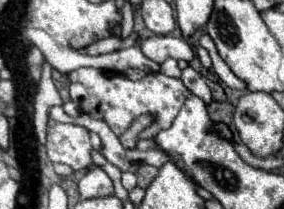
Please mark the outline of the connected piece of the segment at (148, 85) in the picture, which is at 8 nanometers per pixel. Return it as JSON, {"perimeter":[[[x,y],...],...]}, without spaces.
{"perimeter":[[[80,68],[80,70],[74,70],[68,74],[70,82],[80,82],[84,86],[88,86],[88,96],[81,98],[81,93],[78,93],[81,85],[69,88],[69,93],[72,102],[78,102],[80,104],[80,113],[85,113],[93,118],[102,119],[109,124],[113,132],[120,136],[126,131],[126,128],[130,126],[130,122],[144,114],[144,112],[152,112],[156,114],[156,122],[142,132],[142,138],[152,138],[156,136],[160,130],[166,130],[170,128],[170,124],[174,122],[176,114],[180,112],[182,104],[186,102],[186,98],[190,96],[188,88],[182,84],[182,80],[176,80],[176,78],[170,78],[170,76],[164,76],[160,72],[146,73],[146,76],[142,80],[128,80],[126,76],[122,74],[108,74],[104,70],[94,70],[94,68]]]}

